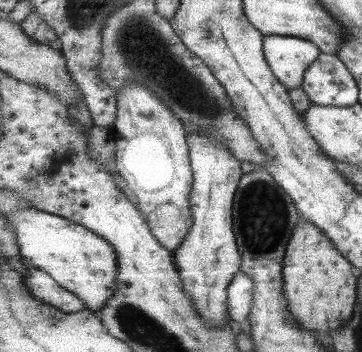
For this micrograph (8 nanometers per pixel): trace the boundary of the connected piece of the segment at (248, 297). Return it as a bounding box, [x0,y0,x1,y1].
[228,271,254,325]

